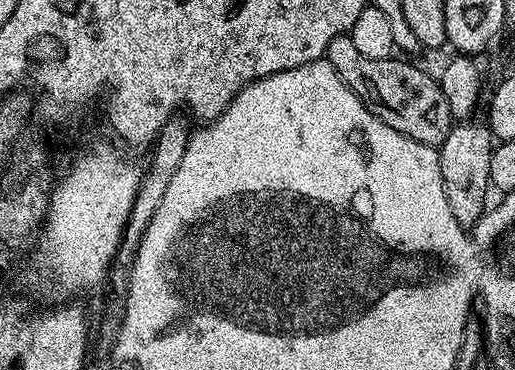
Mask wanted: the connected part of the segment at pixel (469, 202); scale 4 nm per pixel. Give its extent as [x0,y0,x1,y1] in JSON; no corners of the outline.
[438,121,494,229]

